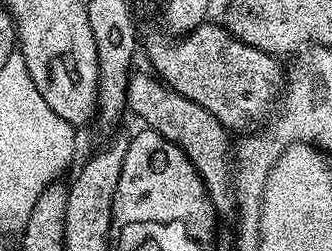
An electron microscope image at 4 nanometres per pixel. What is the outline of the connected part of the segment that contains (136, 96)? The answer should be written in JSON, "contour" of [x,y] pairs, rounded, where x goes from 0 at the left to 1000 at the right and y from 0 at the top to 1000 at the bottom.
{"contour":[[[407,283],[386,307],[383,434],[407,446],[440,510],[473,522],[473,538],[497,538],[509,570],[557,602],[569,649],[581,649],[617,729],[651,853],[705,853],[714,821],[702,749],[702,562],[684,550],[693,546],[690,522],[663,482],[642,474],[617,426],[593,426],[581,394],[557,394],[533,363],[506,355],[476,303],[443,291]]]}

